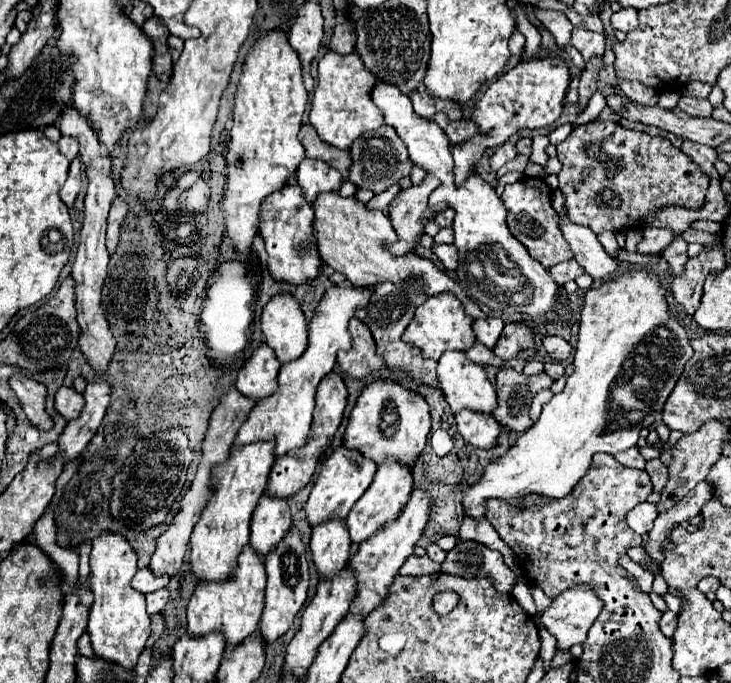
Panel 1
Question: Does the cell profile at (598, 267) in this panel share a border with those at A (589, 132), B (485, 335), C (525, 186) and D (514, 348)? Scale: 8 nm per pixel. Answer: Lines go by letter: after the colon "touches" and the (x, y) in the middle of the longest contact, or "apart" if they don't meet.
A: touches (582, 225)
B: apart
C: touches (565, 237)
D: apart

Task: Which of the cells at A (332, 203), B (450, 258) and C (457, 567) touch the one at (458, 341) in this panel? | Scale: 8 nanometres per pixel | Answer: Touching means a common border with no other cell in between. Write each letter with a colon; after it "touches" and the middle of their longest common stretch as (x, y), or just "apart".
A: touches (457, 298)
B: apart
C: apart

